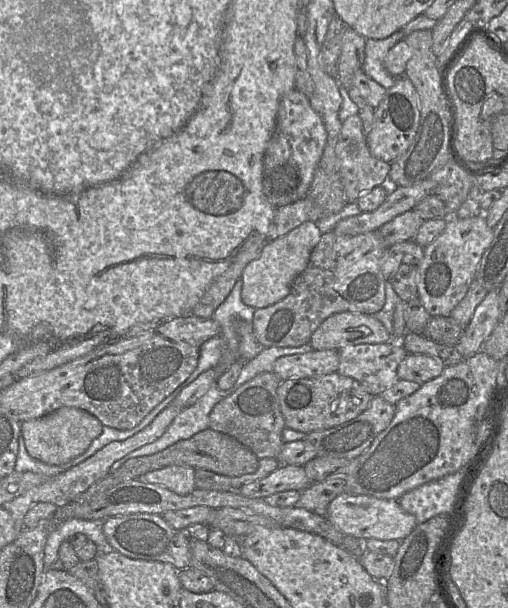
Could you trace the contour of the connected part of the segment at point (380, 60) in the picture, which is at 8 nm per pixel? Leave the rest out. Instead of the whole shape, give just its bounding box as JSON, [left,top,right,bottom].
[362,30,405,90]

